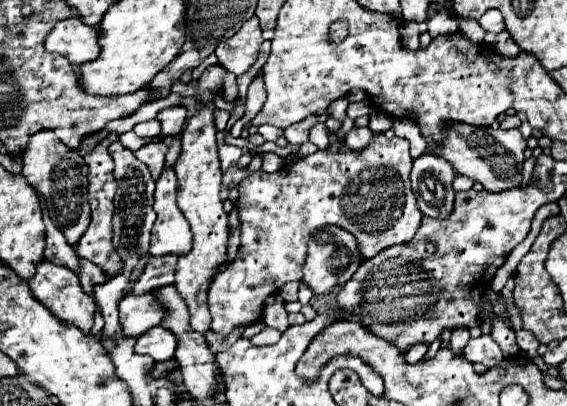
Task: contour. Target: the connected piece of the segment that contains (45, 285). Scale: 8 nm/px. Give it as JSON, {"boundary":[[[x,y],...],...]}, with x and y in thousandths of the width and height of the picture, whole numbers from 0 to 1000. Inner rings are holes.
{"boundary":[[[85,640],[71,645],[71,655],[63,655],[63,675],[60,685],[49,690],[49,704],[56,714],[56,724],[81,754],[88,759],[106,788],[120,793],[120,798],[131,798],[138,803],[145,818],[159,818],[162,798],[166,798],[166,768],[169,768],[169,749],[166,749],[166,734],[155,729],[145,704],[141,704],[141,690],[138,680],[120,665],[116,655],[99,655]],[[60,690],[60,700],[56,700]]]}

